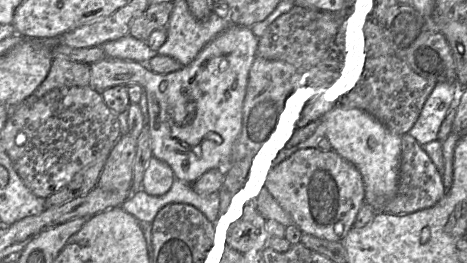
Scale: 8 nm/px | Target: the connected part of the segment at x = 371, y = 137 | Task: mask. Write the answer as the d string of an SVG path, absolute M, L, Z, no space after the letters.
M339 101L324 113L320 121L325 126L325 137L331 148L354 164L360 172L365 188L365 202L376 212L382 211L383 206L397 192L402 151L401 135L389 130L367 112Z

